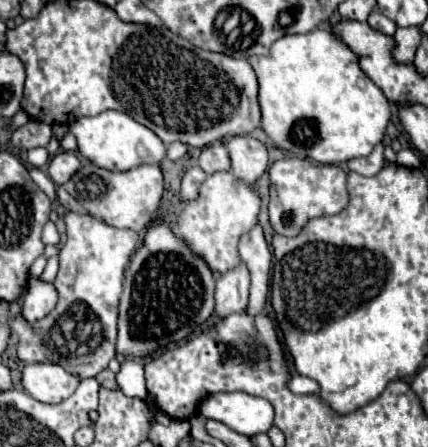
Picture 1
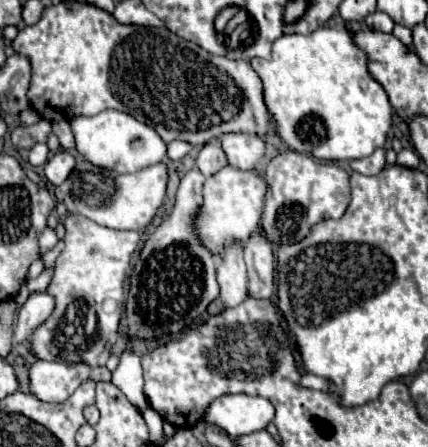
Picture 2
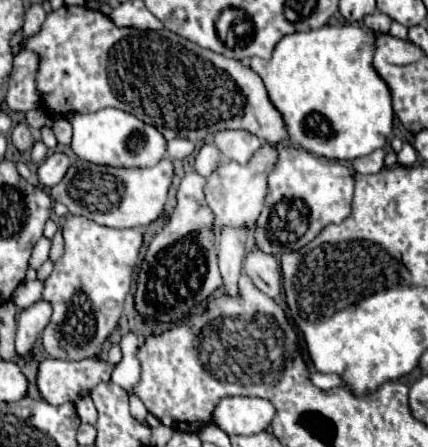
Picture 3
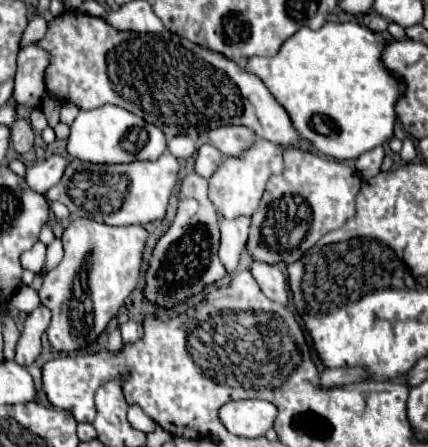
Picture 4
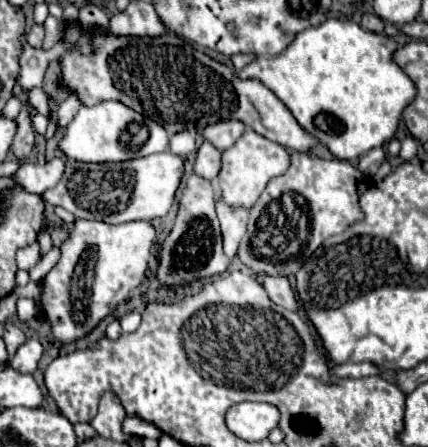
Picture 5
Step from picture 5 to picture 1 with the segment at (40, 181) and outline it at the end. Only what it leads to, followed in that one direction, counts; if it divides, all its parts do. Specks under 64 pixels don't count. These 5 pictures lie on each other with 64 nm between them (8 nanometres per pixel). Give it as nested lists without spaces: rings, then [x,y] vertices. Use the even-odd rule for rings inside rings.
[[[58,152],[48,166],[48,176],[54,180],[54,184],[64,184],[72,178],[72,174],[80,168],[80,162],[74,152]]]

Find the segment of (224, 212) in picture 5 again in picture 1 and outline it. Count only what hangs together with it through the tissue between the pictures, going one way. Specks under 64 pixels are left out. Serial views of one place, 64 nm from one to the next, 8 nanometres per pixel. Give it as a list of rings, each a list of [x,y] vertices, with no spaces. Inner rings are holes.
[[[244,262],[216,276],[216,308],[214,310],[218,318],[226,318],[228,314],[240,312],[248,306],[248,286],[250,286],[250,274]]]

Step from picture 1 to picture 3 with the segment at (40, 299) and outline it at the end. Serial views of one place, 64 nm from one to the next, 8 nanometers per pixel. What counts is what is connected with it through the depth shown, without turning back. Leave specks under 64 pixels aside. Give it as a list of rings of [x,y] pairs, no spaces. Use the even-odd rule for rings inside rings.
[[[44,300],[36,302],[34,306],[22,310],[18,320],[18,334],[16,334],[16,352],[22,358],[32,358],[34,342],[38,340],[40,332],[48,326],[52,314],[52,306]]]

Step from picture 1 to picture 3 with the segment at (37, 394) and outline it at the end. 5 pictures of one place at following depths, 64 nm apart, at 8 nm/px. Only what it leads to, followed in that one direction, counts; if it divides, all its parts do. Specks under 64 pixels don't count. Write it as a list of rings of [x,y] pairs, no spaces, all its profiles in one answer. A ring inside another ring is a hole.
[[[46,358],[38,368],[38,390],[40,390],[42,398],[52,406],[72,402],[76,406],[76,412],[78,412],[81,422],[94,425],[98,418],[98,412],[92,398],[88,396],[88,392],[92,392],[92,388],[98,382],[110,381],[112,370],[114,370],[114,366],[100,358],[98,360],[52,360],[52,358]]]

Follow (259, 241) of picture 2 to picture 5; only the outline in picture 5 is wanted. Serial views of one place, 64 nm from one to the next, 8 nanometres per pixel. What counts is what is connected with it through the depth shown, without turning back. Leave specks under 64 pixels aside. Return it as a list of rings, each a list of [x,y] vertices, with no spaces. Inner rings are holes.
[[[258,274],[258,278],[260,278],[262,286],[266,288],[272,302],[276,302],[278,306],[282,306],[286,310],[292,310],[292,312],[300,310],[296,290],[288,282],[288,278],[274,278],[274,276],[266,276],[266,274]]]

